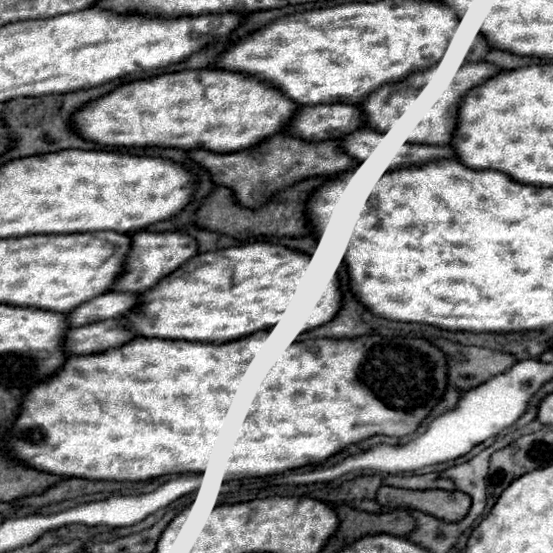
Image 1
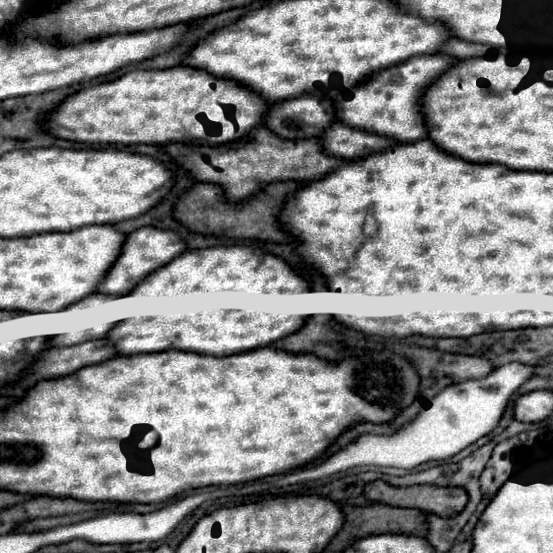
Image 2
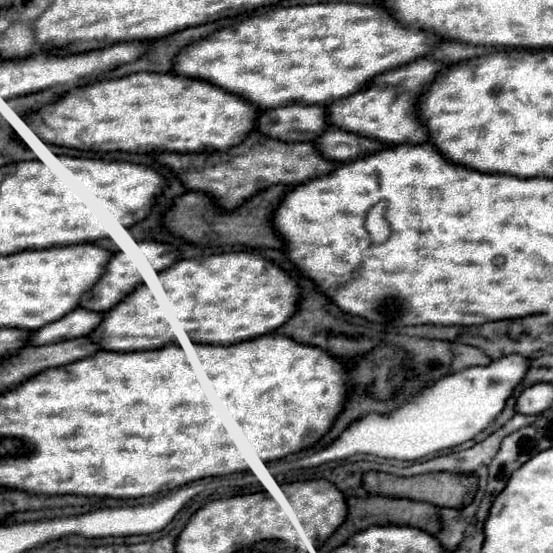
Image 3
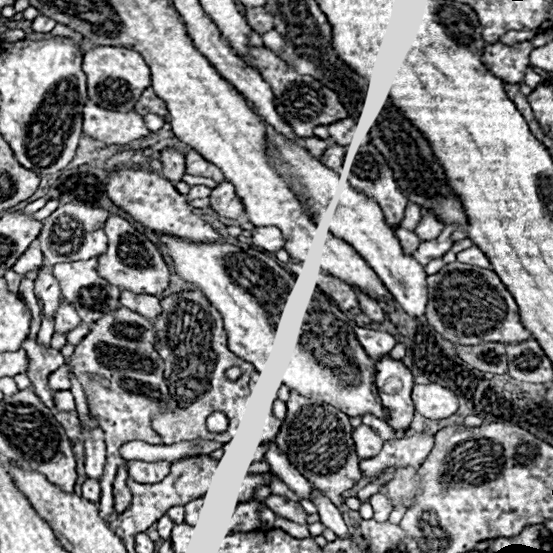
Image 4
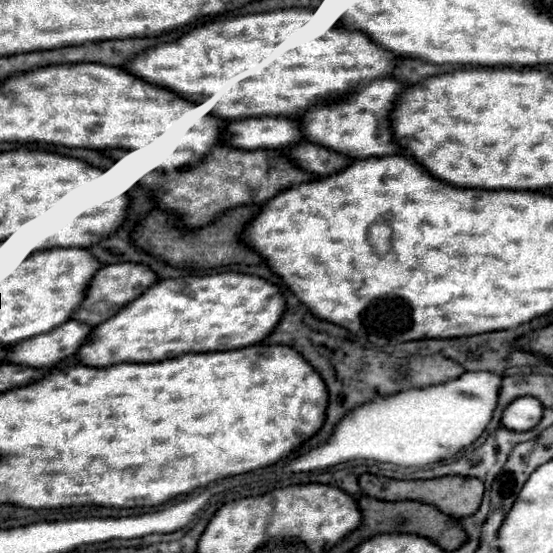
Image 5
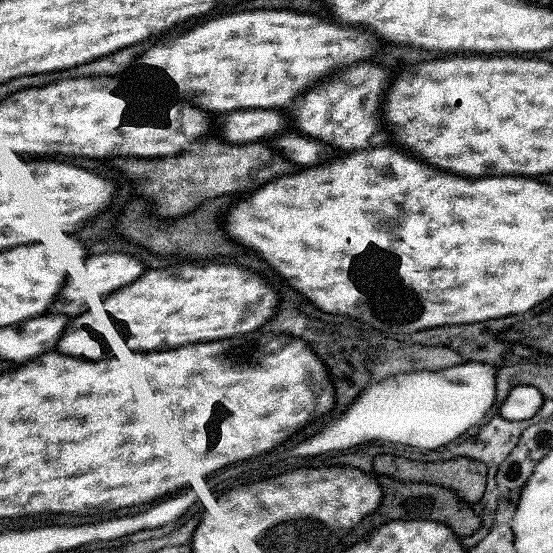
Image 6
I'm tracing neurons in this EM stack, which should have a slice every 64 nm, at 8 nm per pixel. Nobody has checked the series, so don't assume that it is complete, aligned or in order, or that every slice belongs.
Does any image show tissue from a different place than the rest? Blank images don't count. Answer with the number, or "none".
4

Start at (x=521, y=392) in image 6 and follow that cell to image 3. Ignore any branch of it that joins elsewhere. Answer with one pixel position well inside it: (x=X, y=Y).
(x=537, y=399)

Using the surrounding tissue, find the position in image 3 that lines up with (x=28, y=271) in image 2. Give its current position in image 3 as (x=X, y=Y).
(x=24, y=286)

